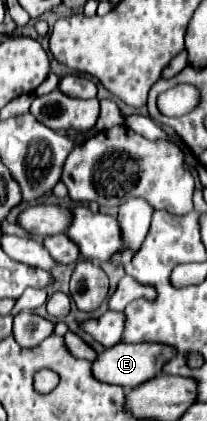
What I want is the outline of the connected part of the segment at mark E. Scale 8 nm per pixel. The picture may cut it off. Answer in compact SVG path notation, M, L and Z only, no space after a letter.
M114 344L112 348L106 348L104 352L100 352L96 356L96 360L92 362L92 376L96 376L100 382L106 384L116 384L122 388L134 388L146 380L150 380L152 376L160 374L162 366L176 356L176 350L164 344Z

